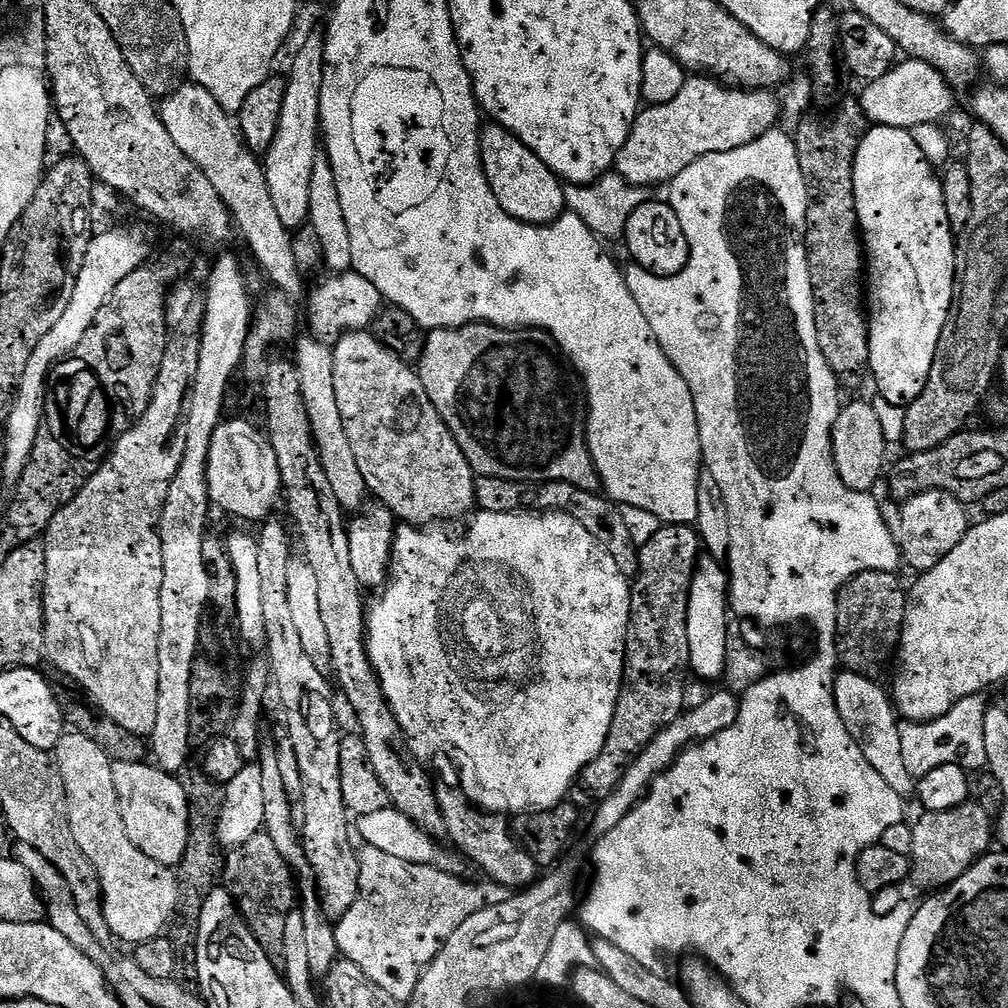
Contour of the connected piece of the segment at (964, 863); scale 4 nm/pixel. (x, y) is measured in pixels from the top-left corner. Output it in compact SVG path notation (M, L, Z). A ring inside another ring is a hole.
M969 802L954 810L924 812L920 821L912 824L914 850L911 854L911 883L928 890L949 888L966 870L988 855L994 844L994 820L978 802Z

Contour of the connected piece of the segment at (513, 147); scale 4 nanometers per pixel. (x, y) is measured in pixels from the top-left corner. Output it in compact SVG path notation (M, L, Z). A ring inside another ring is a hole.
M495 122L489 123L480 133L480 157L484 163L484 173L490 182L490 190L494 198L498 198L498 206L506 210L516 220L523 224L552 224L564 215L565 185L559 176L553 174L514 134L510 134Z

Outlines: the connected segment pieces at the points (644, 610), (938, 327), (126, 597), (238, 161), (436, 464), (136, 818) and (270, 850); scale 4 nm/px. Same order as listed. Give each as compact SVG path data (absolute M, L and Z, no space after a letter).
M665 524L650 542L638 548L640 571L632 584L632 617L624 651L624 684L606 746L584 767L579 783L595 798L610 795L626 770L670 722L686 710L684 695L690 677L688 607L690 582L702 555L700 533L691 524Z
M872 126L860 140L858 154L854 158L854 198L856 213L860 223L862 247L866 253L866 304L870 309L868 326L868 345L870 346L870 376L876 379L879 399L890 402L890 406L907 409L922 394L926 386L926 378L930 378L930 366L934 366L934 354L938 350L938 338L942 338L942 330L948 321L948 312L952 309L952 298L956 291L956 242L950 226L950 218L946 218L946 206L942 202L942 186L937 169L926 162L922 150L918 150L918 142L914 142L911 131L906 128L890 126Z
M192 338L185 344L169 347L164 355L156 385L152 391L152 399L147 401L144 413L127 432L117 436L108 459L100 469L88 479L86 486L58 514L54 514L54 522L50 522L48 531L44 533L44 549L46 550L46 578L44 579L44 650L47 663L53 664L60 672L65 672L72 680L77 680L88 691L87 699L104 715L109 716L122 730L130 730L134 734L148 738L154 730L154 722L158 718L158 630L162 630L162 606L158 606L158 594L162 590L162 542L160 541L160 515L164 509L166 494L170 494L170 482L174 482L174 474L178 474L182 454L186 454L186 413L188 400L192 391L192 383L198 370L200 354L199 339Z
M185 82L177 92L169 91L164 101L159 101L158 111L160 113L160 121L166 126L166 130L170 130L170 138L174 138L174 146L178 146L178 150L182 150L182 154L186 154L186 158L190 158L190 162L194 162L194 166L198 166L198 170L202 170L202 174L206 174L206 178L210 178L210 186L214 186L214 190L218 190L218 198L222 198L222 202L228 207L228 213L232 216L232 222L238 236L248 243L248 248L252 251L252 256L256 259L256 264L262 271L268 275L268 280L273 284L277 293L283 294L293 302L303 301L306 296L306 288L304 292L305 277L300 274L297 263L294 260L292 247L293 233L286 227L282 226L282 220L278 218L278 210L274 210L274 202L270 199L270 188L266 186L266 174L264 173L263 163L252 152L249 151L248 145L241 139L237 125L234 123L233 117L226 110L222 110L222 106L218 106L218 98L214 98L214 94L210 94L210 90L206 90L200 84Z
M371 331L347 332L332 348L334 358L334 390L337 391L338 410L346 438L353 448L358 470L366 479L369 493L387 507L401 523L411 527L429 527L460 520L477 507L476 481L466 454L458 446L448 423L430 402L419 373L400 361Z
M115 762L112 773L118 806L122 810L122 826L126 826L130 842L134 842L146 858L154 858L154 862L169 866L179 864L186 854L186 842L190 835L187 787L179 784L173 773L165 772L152 762Z
M263 830L254 834L244 845L233 847L227 853L222 864L222 886L236 904L250 934L254 934L258 946L262 946L266 958L270 958L275 968L283 969L283 930L286 918L294 911L294 905L297 903L298 889L292 868L286 858L278 854L274 841Z

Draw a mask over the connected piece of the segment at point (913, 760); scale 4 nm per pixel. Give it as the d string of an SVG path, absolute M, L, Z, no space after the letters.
M983 695L962 698L962 702L958 702L942 718L929 720L927 724L901 723L902 762L906 770L919 778L930 774L930 770L938 770L938 766L951 764L958 764L965 770L983 769L988 762L984 723L990 707L989 701L984 699Z

